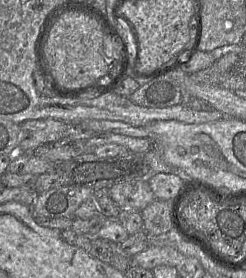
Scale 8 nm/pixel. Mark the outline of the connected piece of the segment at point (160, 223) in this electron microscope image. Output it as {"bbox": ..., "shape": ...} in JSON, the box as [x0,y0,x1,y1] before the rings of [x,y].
{"bbox":[141,199,175,236],"shape":[[[155,199],[141,212],[144,232],[154,236],[175,231],[175,204],[171,200]]]}

